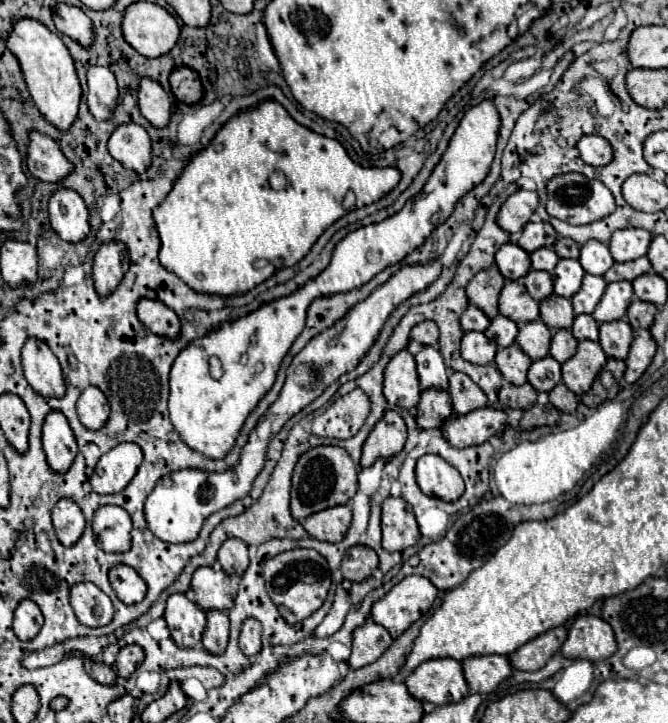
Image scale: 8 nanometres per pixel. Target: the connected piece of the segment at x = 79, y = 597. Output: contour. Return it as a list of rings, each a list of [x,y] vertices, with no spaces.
[[[93,582],[73,584],[69,590],[69,602],[75,616],[85,626],[105,626],[113,618],[113,604],[109,596]]]

